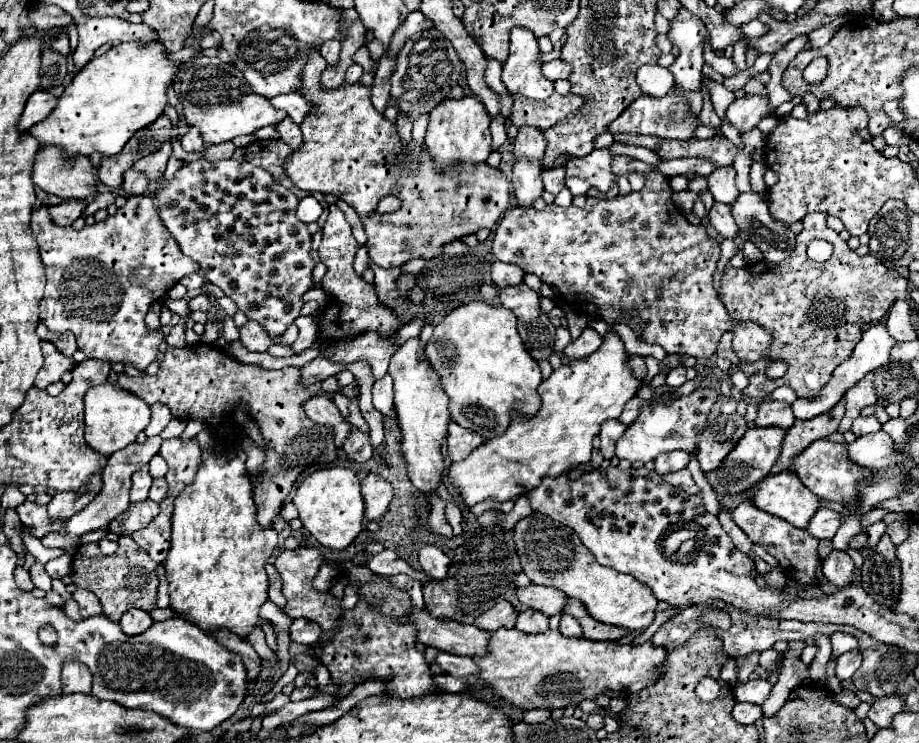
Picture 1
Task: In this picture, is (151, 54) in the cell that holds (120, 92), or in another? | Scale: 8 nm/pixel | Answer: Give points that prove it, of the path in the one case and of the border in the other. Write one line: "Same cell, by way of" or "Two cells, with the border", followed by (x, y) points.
Same cell, by way of (130, 72)

